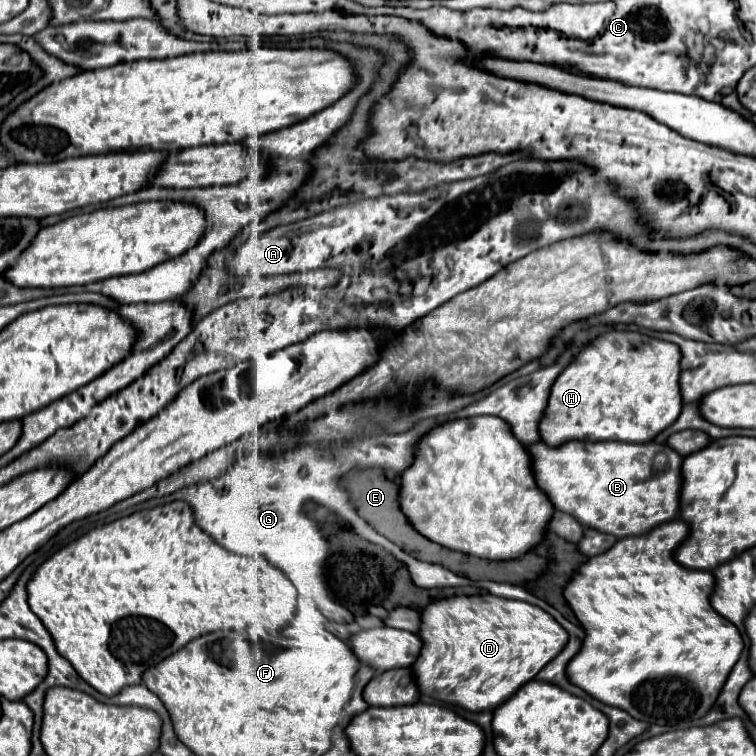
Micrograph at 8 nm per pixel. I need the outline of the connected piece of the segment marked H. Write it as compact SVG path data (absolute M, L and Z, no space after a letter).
M631 329L601 333L575 355L551 385L547 409L539 421L541 439L553 447L571 439L653 441L681 413L679 361L681 351L673 343Z

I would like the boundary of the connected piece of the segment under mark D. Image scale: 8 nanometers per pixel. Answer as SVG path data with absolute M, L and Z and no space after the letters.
M459 595L459 597L449 597L449 599L441 599L441 601L433 601L429 603L423 613L421 613L421 631L419 631L419 637L423 641L423 647L421 647L421 655L419 659L413 663L413 675L417 675L417 687L423 695L427 697L433 697L445 705L453 705L453 707L461 707L461 709L467 709L467 711L493 711L495 707L499 707L503 701L507 701L521 685L525 685L527 681L531 681L567 643L567 633L565 629L549 615L545 613L543 609L531 605L531 603L525 603L525 601L515 601L515 599L505 599L505 597L495 597L495 595Z

